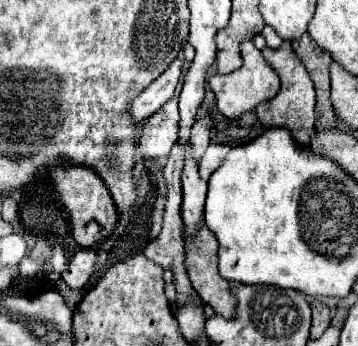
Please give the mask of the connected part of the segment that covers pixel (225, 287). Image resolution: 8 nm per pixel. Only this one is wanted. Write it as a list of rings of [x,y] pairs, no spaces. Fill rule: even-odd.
[[[200,225],[200,231],[194,237],[186,237],[186,271],[190,277],[190,283],[194,287],[194,291],[200,295],[202,301],[206,301],[206,305],[210,305],[214,309],[214,313],[230,319],[236,315],[236,297],[230,291],[230,283],[226,279],[220,277],[218,273],[218,241],[216,237],[206,229],[206,225]]]

